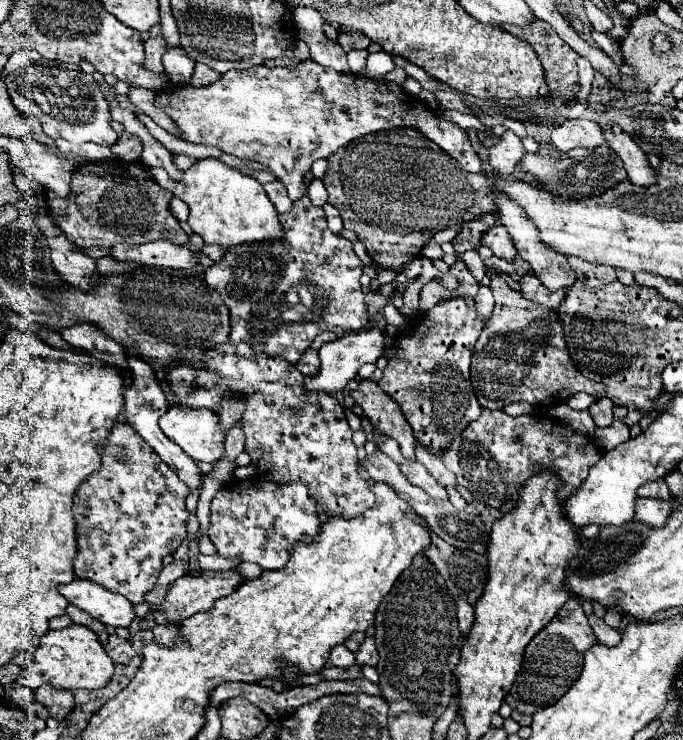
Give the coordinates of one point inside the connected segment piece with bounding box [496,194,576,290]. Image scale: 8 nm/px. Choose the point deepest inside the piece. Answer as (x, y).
(552, 269)

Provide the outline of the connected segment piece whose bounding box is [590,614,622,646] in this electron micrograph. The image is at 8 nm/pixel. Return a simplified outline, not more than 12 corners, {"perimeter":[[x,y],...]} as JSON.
{"perimeter":[[590,616],[590,626],[604,646],[620,644],[620,632],[602,618]]}

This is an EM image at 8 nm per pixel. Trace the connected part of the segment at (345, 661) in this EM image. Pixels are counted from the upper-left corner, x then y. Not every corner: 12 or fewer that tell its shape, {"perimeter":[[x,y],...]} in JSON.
{"perimeter":[[342,644],[334,646],[330,662],[338,668],[352,666],[354,654]]}

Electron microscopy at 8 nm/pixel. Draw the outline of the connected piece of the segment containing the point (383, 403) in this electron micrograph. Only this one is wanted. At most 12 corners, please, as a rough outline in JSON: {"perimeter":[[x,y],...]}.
{"perimeter":[[372,380],[350,394],[376,432],[414,460],[416,438],[400,406]]}

